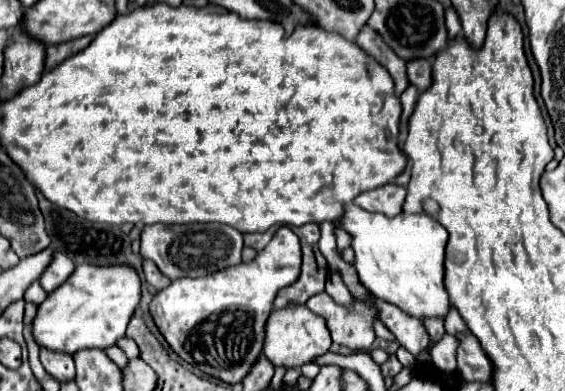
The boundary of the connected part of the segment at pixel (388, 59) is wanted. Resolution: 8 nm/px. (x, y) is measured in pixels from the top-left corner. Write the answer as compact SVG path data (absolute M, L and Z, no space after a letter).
M363 26L363 30L357 36L357 44L359 44L359 48L363 48L369 56L373 56L391 74L391 78L395 82L395 94L401 96L405 92L405 88L409 86L405 62L399 60L395 56L395 52L391 52L391 48L387 48L387 44L369 26Z

